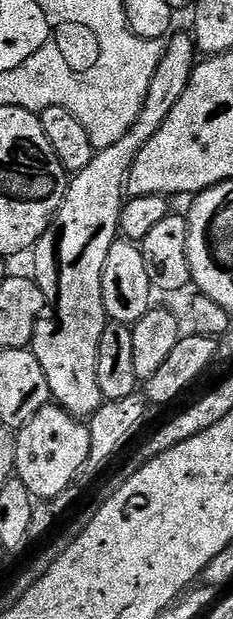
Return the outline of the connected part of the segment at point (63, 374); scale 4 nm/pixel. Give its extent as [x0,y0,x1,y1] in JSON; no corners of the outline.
[32,33,196,419]

